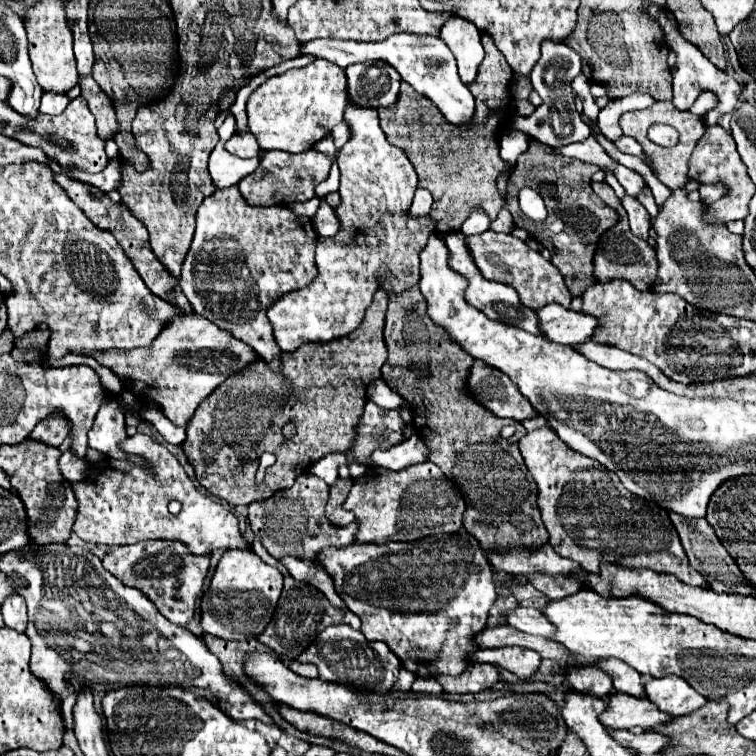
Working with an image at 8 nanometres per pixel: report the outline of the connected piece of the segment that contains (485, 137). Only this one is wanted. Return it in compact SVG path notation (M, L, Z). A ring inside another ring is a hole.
M483 35L481 41L483 41L483 49L485 49L485 59L479 65L479 73L477 73L475 81L469 87L473 97L475 97L475 115L473 115L475 119L469 121L467 127L459 127L459 125L449 123L441 115L441 111L425 95L419 95L409 83L401 83L399 103L395 103L395 107L379 111L379 123L381 123L383 133L387 135L387 141L389 141L389 133L391 133L391 137L395 139L395 145L399 149L403 149L407 159L413 163L413 167L419 175L419 187L429 189L431 195L433 195L431 215L433 215L433 219L437 219L437 231L439 233L459 231L461 223L469 217L473 207L483 207L487 211L487 215L491 217L491 221L495 221L501 207L507 205L503 195L497 189L497 177L509 169L507 161L503 161L499 157L497 135L501 133L503 125L509 121L509 115L511 115L511 103L513 103L511 79L513 79L513 71L511 71L511 67L507 67L507 61L503 59L503 53L495 47L491 35Z

